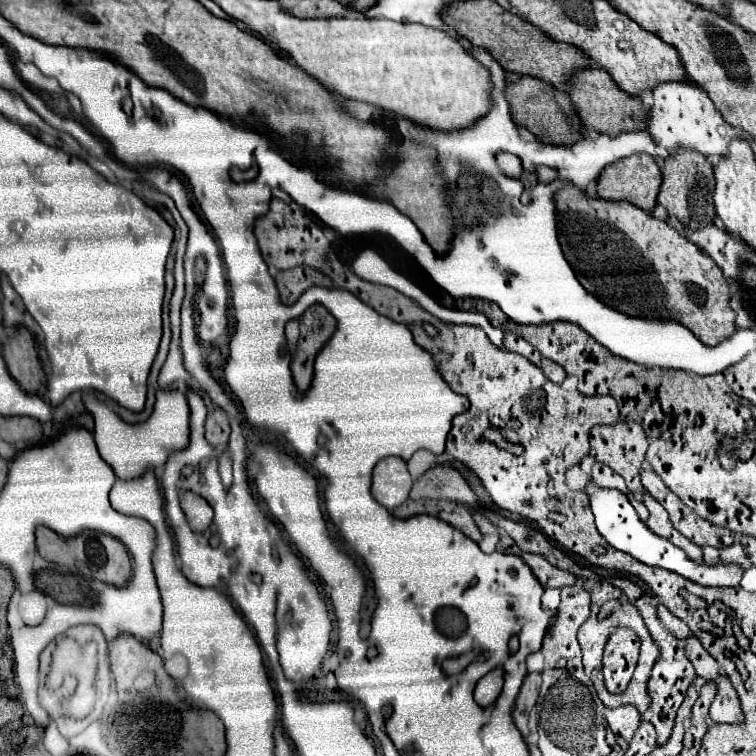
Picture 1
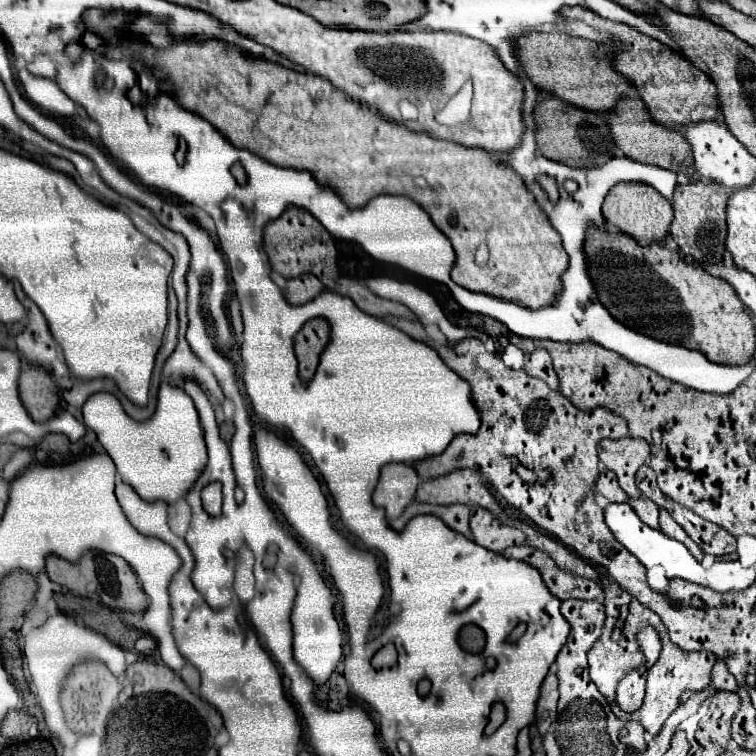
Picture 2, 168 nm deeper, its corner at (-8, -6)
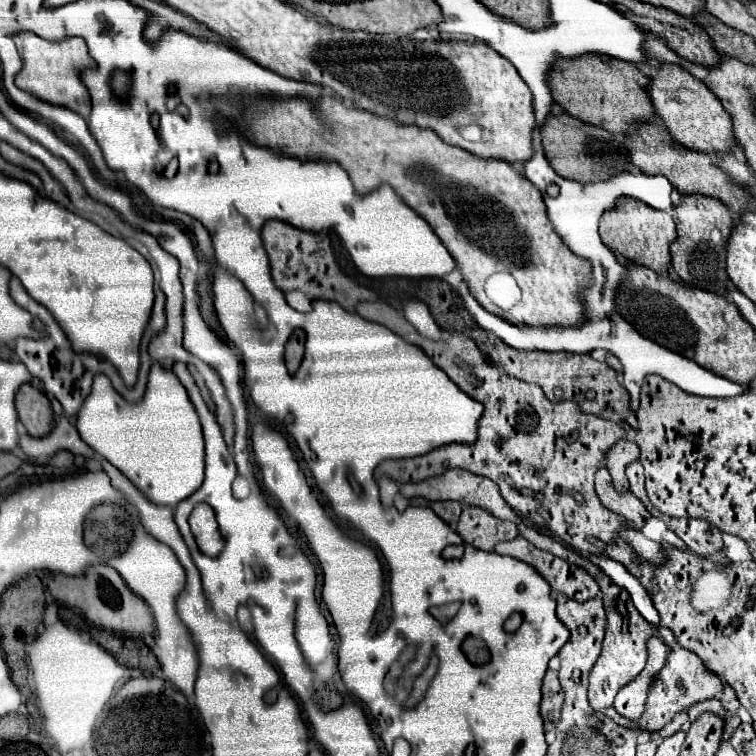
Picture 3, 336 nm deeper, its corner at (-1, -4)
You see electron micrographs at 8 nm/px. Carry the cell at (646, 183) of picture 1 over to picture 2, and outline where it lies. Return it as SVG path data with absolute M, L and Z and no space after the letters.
M618 183L608 193L602 211L606 221L610 221L616 229L630 235L644 247L650 243L662 243L670 235L670 223L674 217L670 201L662 199L662 195L652 187L646 187L640 183Z

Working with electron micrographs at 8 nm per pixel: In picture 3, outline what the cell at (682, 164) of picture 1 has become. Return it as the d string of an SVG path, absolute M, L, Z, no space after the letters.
M683 195L681 201L671 209L673 221L677 223L677 239L671 243L671 263L681 281L689 287L701 287L719 295L727 291L725 273L725 243L733 227L733 217L721 199L707 195Z

